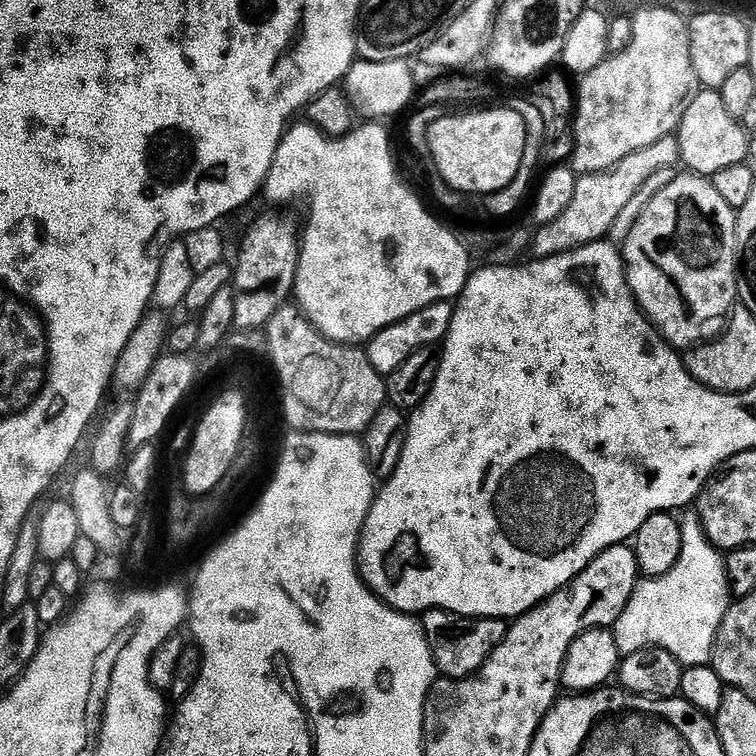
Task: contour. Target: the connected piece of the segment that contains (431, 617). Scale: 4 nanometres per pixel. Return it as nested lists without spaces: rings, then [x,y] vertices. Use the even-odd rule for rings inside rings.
[[[432,608],[419,617],[420,627],[432,651],[432,661],[436,663],[441,677],[449,676],[452,682],[475,676],[491,652],[498,647],[508,632],[508,624],[502,620],[477,620],[467,616],[454,616],[440,608]]]

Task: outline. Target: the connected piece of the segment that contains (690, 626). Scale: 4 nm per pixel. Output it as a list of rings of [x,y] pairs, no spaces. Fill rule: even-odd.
[[[699,519],[680,524],[680,557],[664,576],[641,579],[614,625],[616,646],[622,654],[643,648],[661,648],[690,668],[707,665],[712,658],[718,626],[728,613],[730,593],[721,553],[709,543]]]

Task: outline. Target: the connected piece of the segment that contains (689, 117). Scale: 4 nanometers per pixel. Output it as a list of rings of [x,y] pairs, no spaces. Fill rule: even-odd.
[[[700,90],[696,97],[693,95],[689,99],[675,137],[680,148],[679,163],[688,167],[685,169],[689,173],[697,176],[711,178],[718,174],[718,170],[726,170],[726,166],[738,166],[749,159],[749,133],[729,114],[719,91],[716,90]]]

